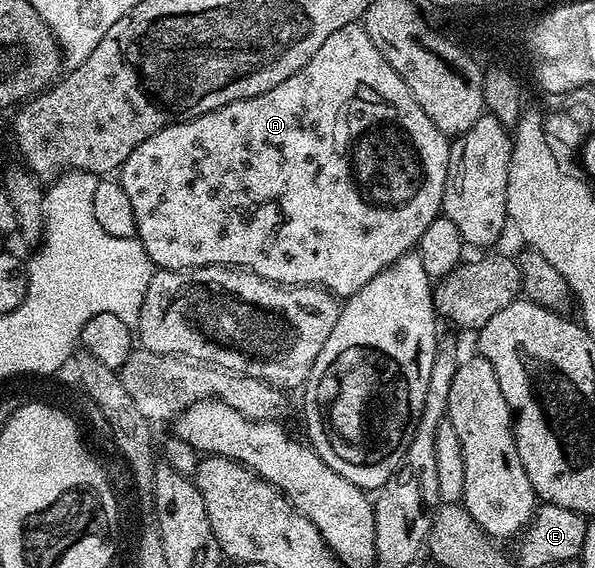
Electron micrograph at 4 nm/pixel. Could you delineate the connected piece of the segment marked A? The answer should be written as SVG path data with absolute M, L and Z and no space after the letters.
M354 23L329 36L308 63L291 75L291 79L283 79L279 87L271 87L271 91L258 97L232 101L230 105L205 113L193 121L168 125L163 131L151 135L151 139L139 143L139 147L135 147L122 163L119 180L135 210L136 238L143 243L145 254L158 270L192 271L209 266L248 269L278 287L316 287L338 299L348 299L405 253L414 252L423 231L427 231L429 224L441 213L450 144L450 138L441 133L431 119L427 119L423 107L415 103L415 95L411 95L395 67L391 67L391 63L383 59L379 47L371 43L364 24Z

